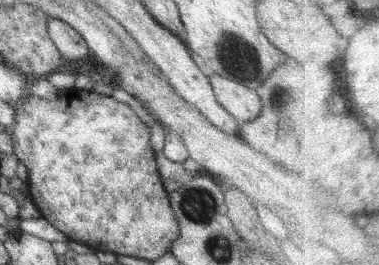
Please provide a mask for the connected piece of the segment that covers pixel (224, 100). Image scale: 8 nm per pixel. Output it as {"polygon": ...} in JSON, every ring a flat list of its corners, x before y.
{"polygon":[[200,61,199,68,209,77,215,98,219,104,233,115,240,124,255,120,262,112,262,102,255,89,223,78,213,70,205,68]]}

